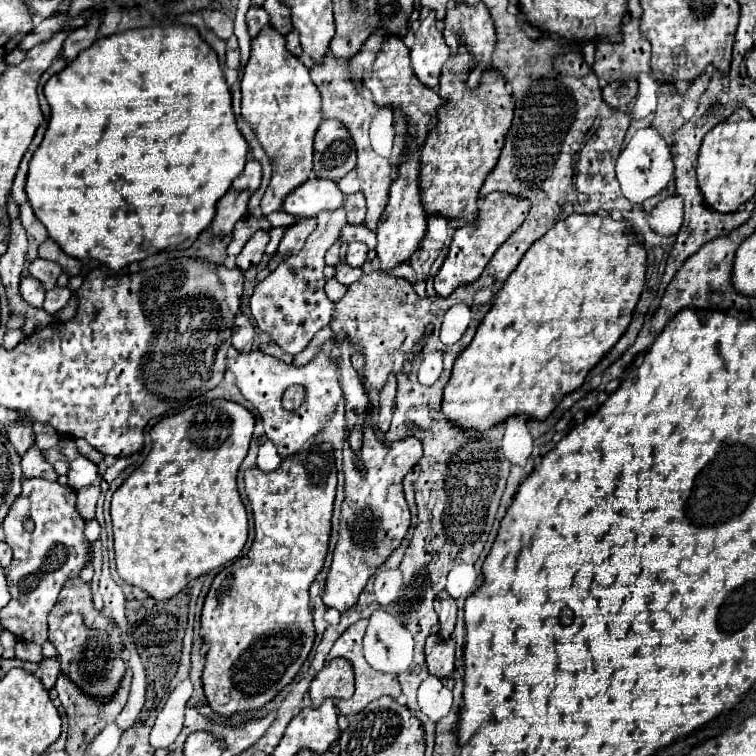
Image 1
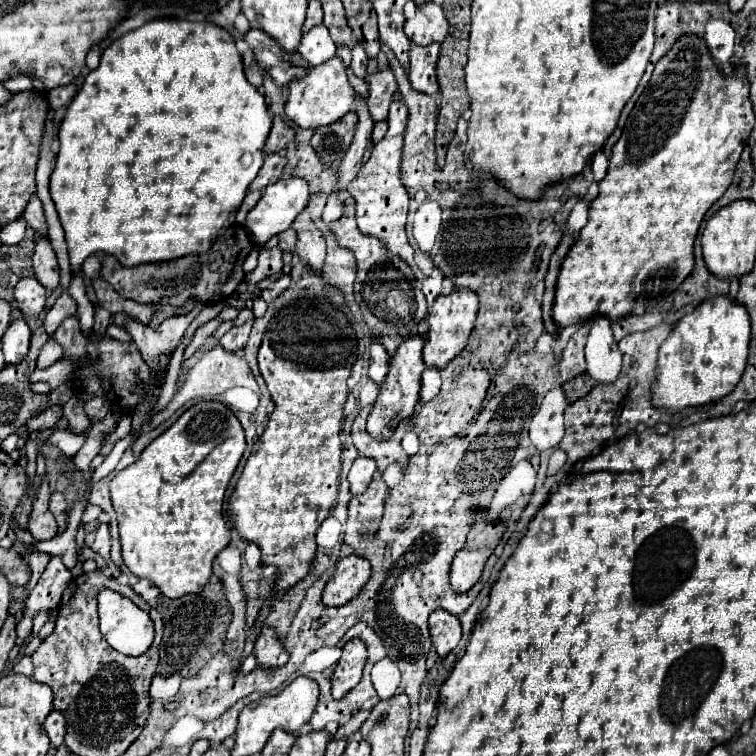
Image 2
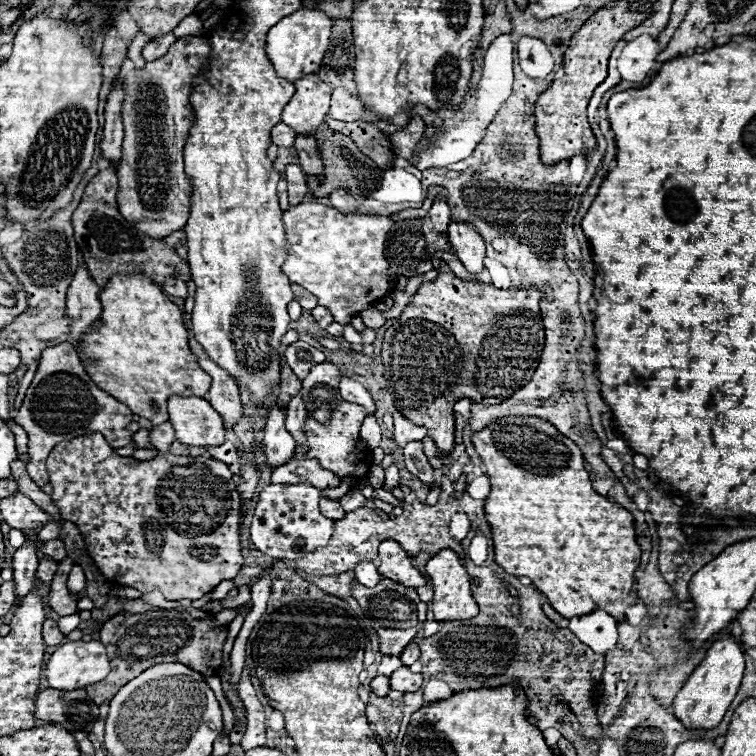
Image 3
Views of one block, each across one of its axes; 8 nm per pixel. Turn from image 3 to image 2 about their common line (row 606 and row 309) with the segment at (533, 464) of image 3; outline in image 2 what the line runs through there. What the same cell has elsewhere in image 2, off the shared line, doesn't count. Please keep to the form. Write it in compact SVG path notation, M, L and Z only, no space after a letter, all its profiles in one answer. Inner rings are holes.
M682 36L656 62L646 90L626 120L622 138L612 148L608 174L598 182L600 192L590 202L588 224L562 262L552 310L554 322L560 328L582 324L596 312L618 322L634 302L646 302L646 288L650 288L650 302L658 302L688 278L694 270L694 240L700 222L732 182L744 140L754 128L748 88L744 66L736 66L732 76L724 76L712 64L708 46L700 36Z

